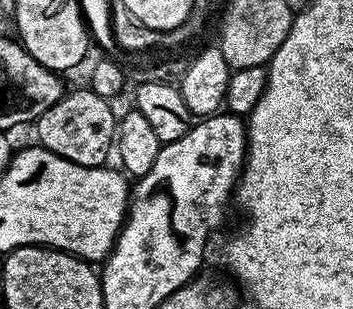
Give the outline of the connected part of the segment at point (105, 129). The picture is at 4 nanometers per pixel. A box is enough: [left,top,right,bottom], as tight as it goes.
[33,87,117,167]

